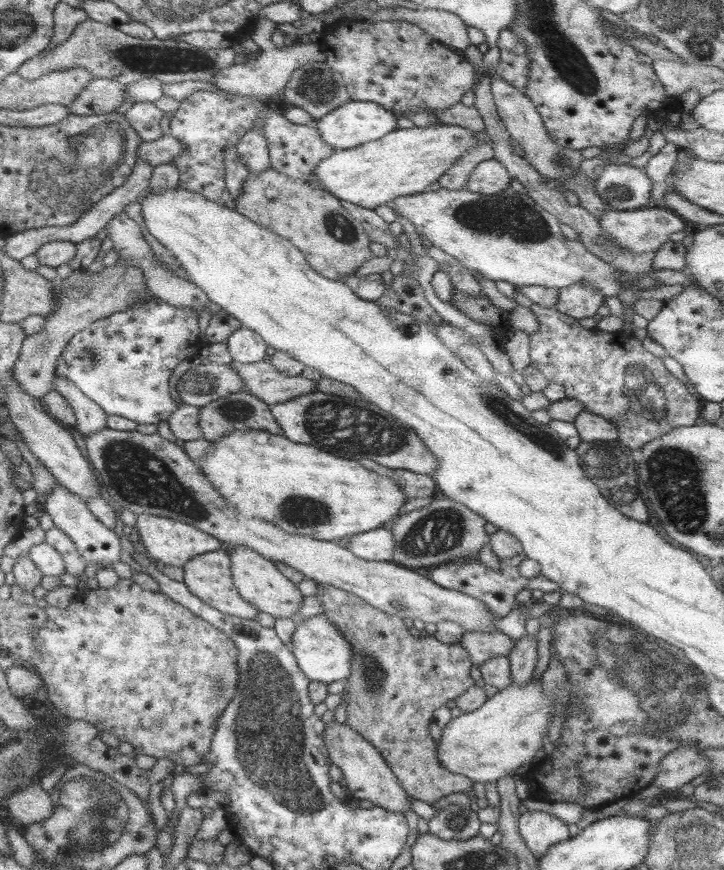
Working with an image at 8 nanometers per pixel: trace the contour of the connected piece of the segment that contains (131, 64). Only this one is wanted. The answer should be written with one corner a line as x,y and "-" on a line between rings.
91,19
80,23
72,32
68,41
56,47
50,44
40,55
36,55
34,59
18,67
16,73
26,80
34,80
44,73
82,66
94,77
114,79
125,86
148,77
156,77
160,82
194,80
208,83
212,80
211,76
236,62
235,52
231,47
210,50
210,48
197,48
172,39
142,40

